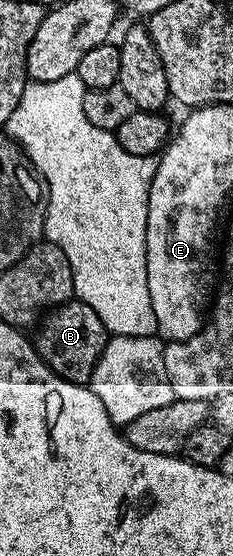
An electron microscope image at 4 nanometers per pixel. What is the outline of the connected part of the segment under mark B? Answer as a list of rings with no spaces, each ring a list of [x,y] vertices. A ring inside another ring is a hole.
[[[79,299],[65,301],[63,305],[55,306],[39,322],[36,331],[36,354],[56,372],[56,376],[61,377],[63,381],[73,381],[75,385],[88,385],[91,382],[92,368],[96,366],[102,351],[108,346],[110,336],[102,319],[94,315],[94,307]]]

